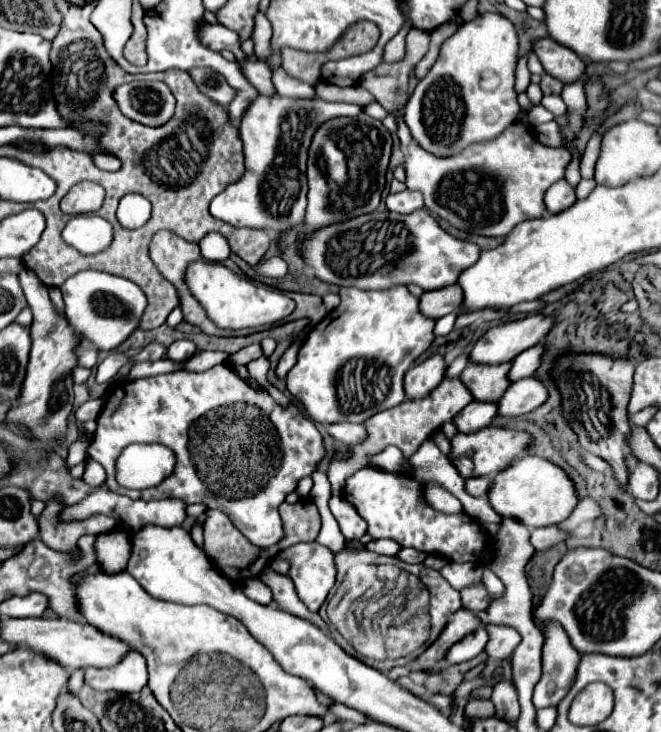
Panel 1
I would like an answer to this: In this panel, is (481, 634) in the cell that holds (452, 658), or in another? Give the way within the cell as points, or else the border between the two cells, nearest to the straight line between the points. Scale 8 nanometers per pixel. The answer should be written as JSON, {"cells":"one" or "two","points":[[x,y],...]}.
{"cells":"one","points":[[481,637]]}

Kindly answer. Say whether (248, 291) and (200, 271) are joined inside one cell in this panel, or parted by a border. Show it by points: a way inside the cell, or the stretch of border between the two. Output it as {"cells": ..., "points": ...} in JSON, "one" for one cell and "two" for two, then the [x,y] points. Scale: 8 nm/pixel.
{"cells":"one","points":[[214,271]]}

